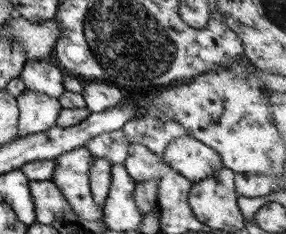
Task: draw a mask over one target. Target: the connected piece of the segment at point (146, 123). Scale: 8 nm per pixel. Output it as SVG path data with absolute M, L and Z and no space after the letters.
M137 115L133 119L127 120L120 130L128 141L144 145L150 152L158 156L173 138L188 135L178 123L149 115Z

